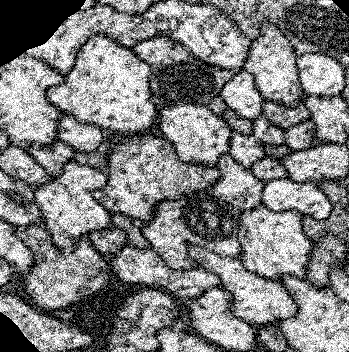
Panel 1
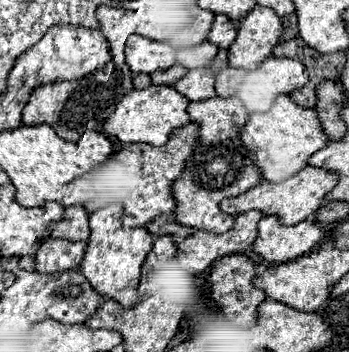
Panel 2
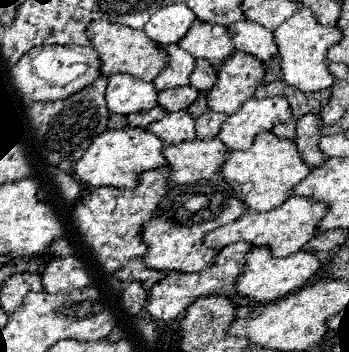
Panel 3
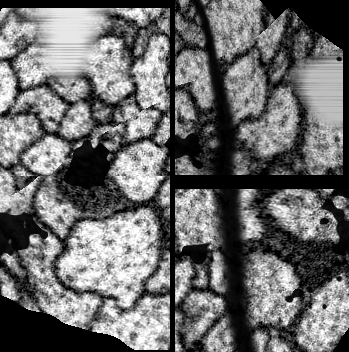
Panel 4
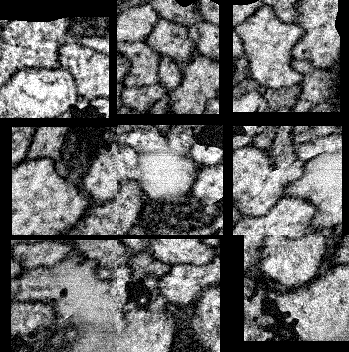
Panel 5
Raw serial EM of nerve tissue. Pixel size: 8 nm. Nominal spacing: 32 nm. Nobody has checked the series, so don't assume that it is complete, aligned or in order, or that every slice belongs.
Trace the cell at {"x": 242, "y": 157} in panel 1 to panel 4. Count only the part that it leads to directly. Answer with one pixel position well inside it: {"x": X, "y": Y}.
{"x": 142, "y": 119}

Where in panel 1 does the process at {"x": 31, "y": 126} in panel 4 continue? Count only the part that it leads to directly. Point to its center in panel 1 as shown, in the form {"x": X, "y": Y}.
{"x": 271, "y": 61}

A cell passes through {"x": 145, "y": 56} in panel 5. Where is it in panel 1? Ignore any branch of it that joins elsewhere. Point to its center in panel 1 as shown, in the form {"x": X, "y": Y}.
{"x": 281, "y": 116}

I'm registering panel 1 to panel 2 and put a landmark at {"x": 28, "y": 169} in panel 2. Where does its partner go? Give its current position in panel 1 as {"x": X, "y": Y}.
{"x": 91, "y": 76}

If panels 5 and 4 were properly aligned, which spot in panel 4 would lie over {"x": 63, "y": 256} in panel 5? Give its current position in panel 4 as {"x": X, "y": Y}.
{"x": 190, "y": 272}

